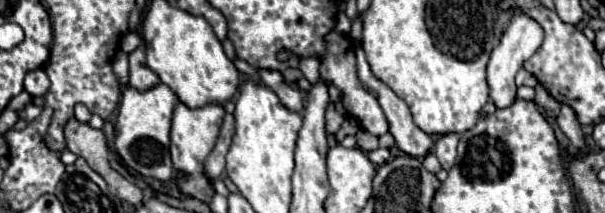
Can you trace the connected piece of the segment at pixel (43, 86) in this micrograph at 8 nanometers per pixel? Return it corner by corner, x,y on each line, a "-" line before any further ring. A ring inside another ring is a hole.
42,68
26,74
26,80
24,80
24,90
32,96
32,98
38,98
38,96
44,96
50,88
50,80
46,76
46,72

